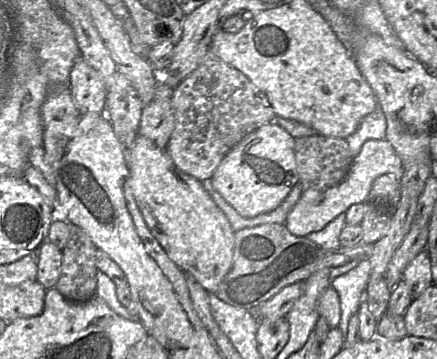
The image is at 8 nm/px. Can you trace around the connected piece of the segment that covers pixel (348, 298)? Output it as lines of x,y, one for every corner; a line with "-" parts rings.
364,260
352,270
331,281
331,285
338,293
340,300
341,318
338,328
345,338
351,317
358,312
362,301
366,300
370,270
370,262

